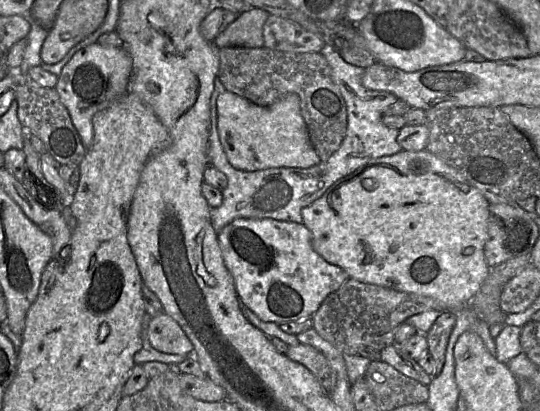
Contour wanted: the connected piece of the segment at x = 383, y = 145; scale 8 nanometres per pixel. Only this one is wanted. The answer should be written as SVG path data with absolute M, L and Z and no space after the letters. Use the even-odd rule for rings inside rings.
M325 46L320 53L325 57L330 67L332 81L345 100L347 129L340 147L327 160L308 168L275 167L256 171L243 171L234 168L226 157L217 128L216 100L225 89L216 77L214 91L210 99L211 128L208 157L209 165L213 165L227 177L227 186L222 190L221 205L210 209L211 222L217 232L236 218L271 218L302 223L301 210L321 197L336 181L376 158L393 155L402 150L397 142L399 129L384 125L381 119L383 110L398 98L386 91L365 88L362 84L365 68L347 63L333 47Z

